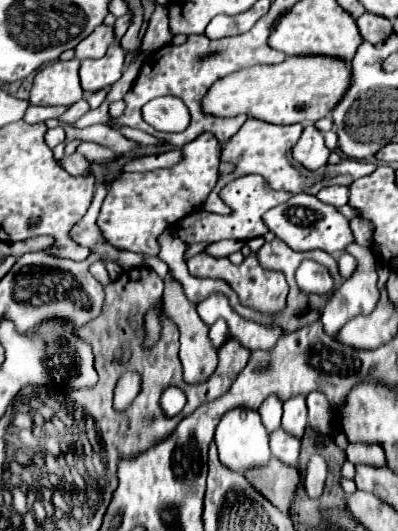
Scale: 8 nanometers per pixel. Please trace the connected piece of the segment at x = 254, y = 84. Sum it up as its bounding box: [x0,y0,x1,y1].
[202,56,350,124]

